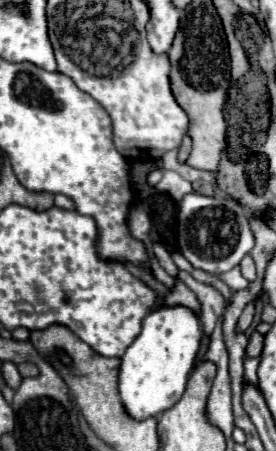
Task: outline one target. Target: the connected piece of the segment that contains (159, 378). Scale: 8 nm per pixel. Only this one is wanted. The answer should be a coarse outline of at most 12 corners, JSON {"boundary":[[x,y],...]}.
{"boundary":[[162,306],[120,358],[118,394],[144,420],[180,400],[204,332]]}

